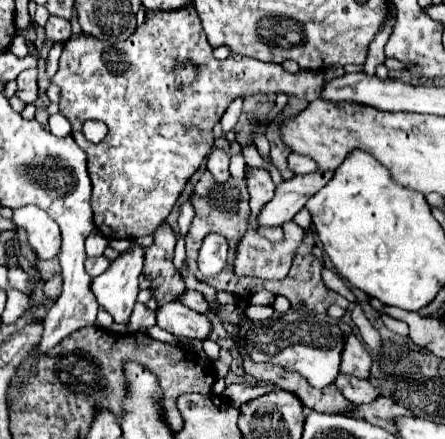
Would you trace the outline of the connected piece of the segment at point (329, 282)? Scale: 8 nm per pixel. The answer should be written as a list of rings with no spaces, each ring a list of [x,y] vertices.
[[[324,268],[324,270],[322,270],[322,280],[324,280],[324,284],[326,284],[330,290],[338,292],[338,294],[340,294],[340,296],[344,296],[348,302],[356,302],[356,296],[352,294],[352,290],[344,284],[344,280],[342,280],[336,272],[332,272],[332,270]]]

